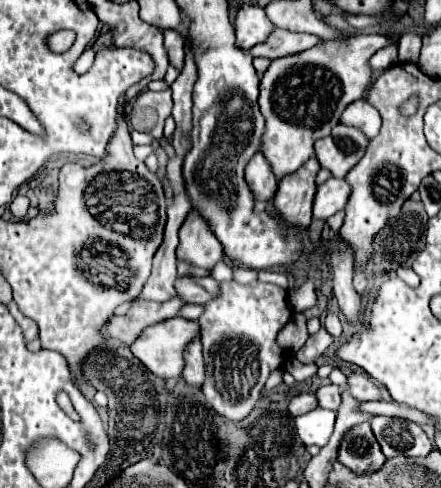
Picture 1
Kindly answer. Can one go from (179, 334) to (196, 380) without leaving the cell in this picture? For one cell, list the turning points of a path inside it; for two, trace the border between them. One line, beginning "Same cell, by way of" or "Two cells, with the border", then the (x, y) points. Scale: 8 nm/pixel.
Two cells, with the border (182, 377), (183, 368), (185, 367), (183, 352), (190, 341), (199, 337)

